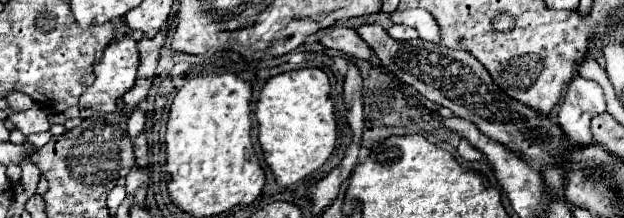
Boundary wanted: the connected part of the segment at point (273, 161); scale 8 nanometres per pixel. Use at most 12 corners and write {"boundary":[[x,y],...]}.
{"boundary":[[322,69],[272,77],[256,101],[258,143],[278,185],[336,145]]}

